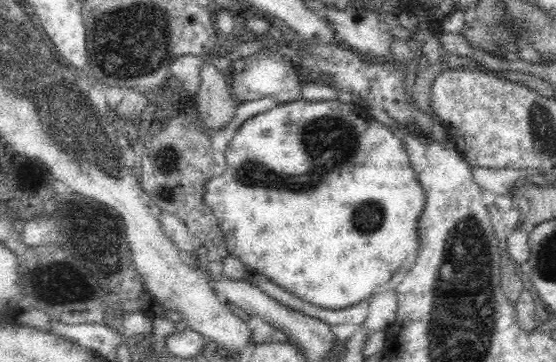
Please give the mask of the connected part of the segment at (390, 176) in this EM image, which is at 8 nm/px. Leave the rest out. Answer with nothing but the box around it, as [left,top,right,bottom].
[202,101,425,309]

